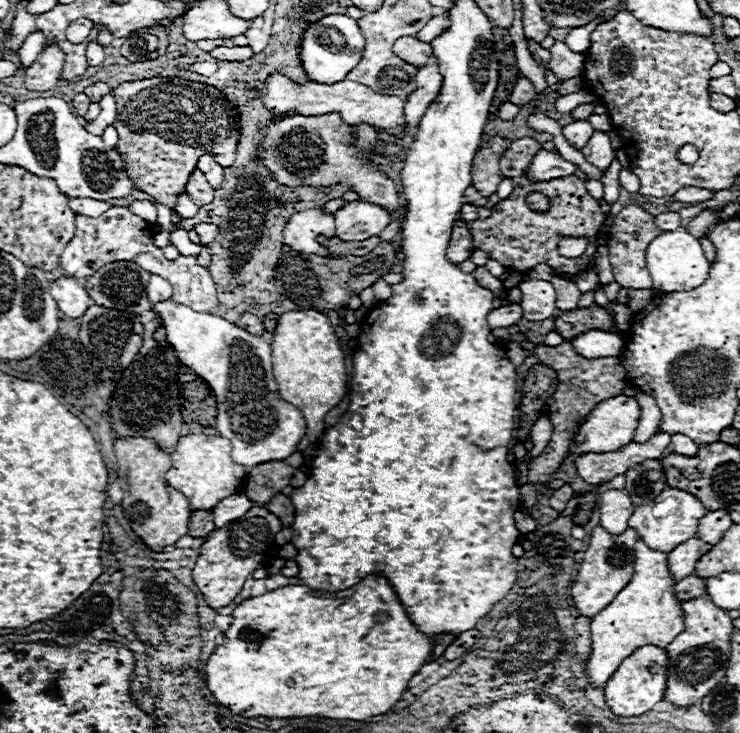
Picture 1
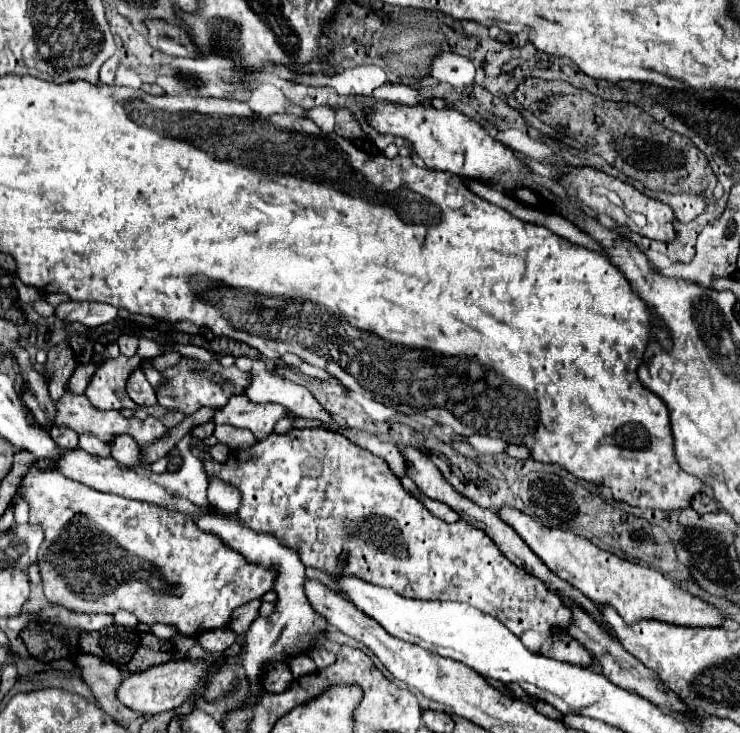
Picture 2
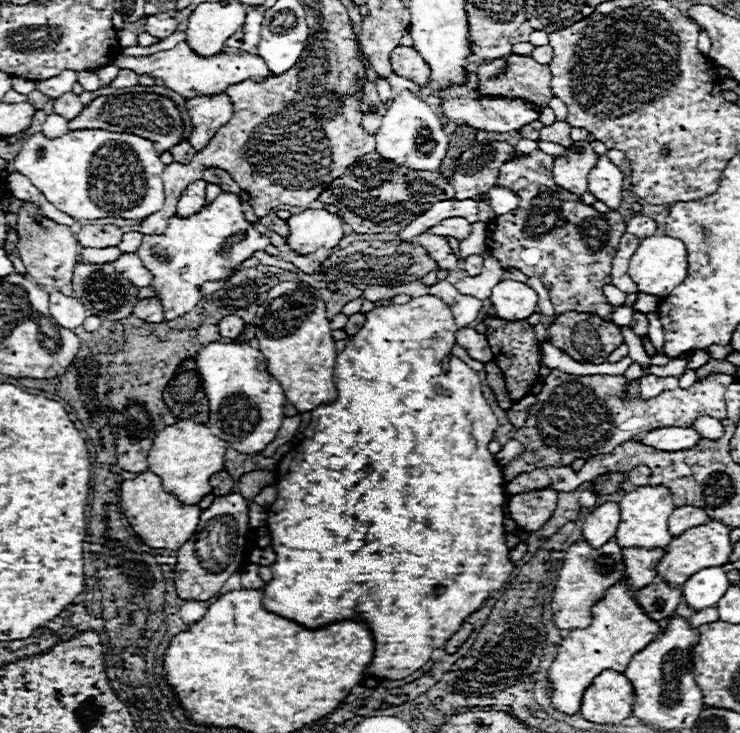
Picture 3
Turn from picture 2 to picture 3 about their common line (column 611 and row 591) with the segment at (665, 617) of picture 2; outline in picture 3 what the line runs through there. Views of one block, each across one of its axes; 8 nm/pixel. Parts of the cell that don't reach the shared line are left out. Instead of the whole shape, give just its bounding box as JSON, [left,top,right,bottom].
[552,540,624,630]

